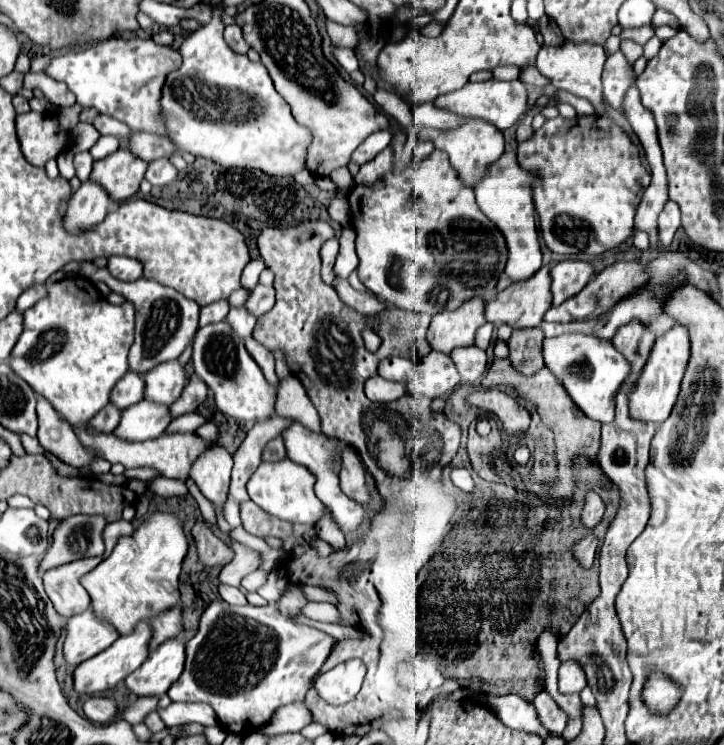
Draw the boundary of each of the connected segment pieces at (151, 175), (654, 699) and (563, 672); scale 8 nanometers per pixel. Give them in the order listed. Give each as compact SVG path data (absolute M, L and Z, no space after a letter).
M165 157L151 161L149 167L147 167L147 171L145 171L145 179L147 179L153 187L169 185L175 177L177 177L177 169L175 169Z
M651 673L649 681L643 689L645 703L655 713L667 713L677 703L677 697L681 697L681 689L669 681L669 677L661 677L661 673Z
M573 659L563 661L559 667L559 691L561 693L579 693L587 685L581 665Z

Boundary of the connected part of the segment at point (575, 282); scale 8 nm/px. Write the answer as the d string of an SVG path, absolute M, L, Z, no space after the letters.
M559 261L551 269L551 295L553 305L577 295L593 277L593 265L585 261Z

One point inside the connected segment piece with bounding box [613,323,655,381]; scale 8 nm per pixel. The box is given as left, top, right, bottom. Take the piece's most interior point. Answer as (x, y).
(634, 342)

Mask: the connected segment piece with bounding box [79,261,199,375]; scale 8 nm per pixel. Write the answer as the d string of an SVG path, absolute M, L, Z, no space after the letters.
M93 261L81 263L79 269L81 275L89 277L91 281L103 281L111 287L111 291L123 295L127 301L133 303L135 315L137 315L137 329L135 329L135 343L129 351L129 371L137 375L145 375L149 369L177 359L189 343L193 343L193 337L199 329L199 305L195 301L189 301L179 291L171 287L161 287L159 283L151 279L137 279L137 281L119 281L109 275L107 268L97 268Z

